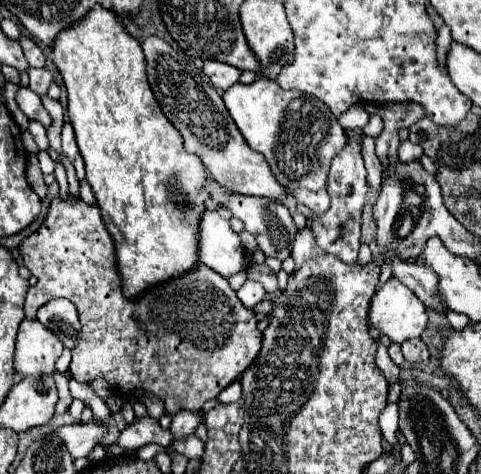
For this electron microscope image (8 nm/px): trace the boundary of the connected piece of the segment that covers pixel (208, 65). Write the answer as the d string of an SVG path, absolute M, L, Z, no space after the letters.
M207 60L203 66L203 72L209 76L211 84L221 92L225 92L235 82L239 82L239 76L241 76L241 70L229 66L229 64L217 62L217 60Z

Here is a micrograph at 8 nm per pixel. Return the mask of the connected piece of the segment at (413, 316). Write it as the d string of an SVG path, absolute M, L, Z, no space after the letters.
M389 278L385 286L375 292L371 300L371 310L369 310L369 322L373 328L377 328L381 334L387 334L391 342L405 342L409 338L419 338L423 330L427 328L427 310L423 302L397 278Z

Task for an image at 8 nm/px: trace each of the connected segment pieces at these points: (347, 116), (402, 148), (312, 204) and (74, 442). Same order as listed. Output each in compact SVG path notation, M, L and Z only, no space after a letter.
M351 106L351 110L341 114L339 118L343 128L359 128L359 130L367 124L367 120L369 120L369 114L365 112L363 106Z
M405 140L405 142L401 142L401 144L399 144L397 154L399 154L399 160L403 160L403 162L419 160L419 158L421 158L421 154L423 154L423 148L421 148L421 146L417 146L417 144L413 144L413 142L409 142L409 140Z
M299 188L299 190L295 190L295 198L297 198L297 202L309 206L315 214L325 214L329 210L329 204L331 204L327 190L309 192L305 188Z
M91 420L87 424L79 422L73 426L61 426L55 432L57 436L61 436L73 458L85 458L93 450L93 446L103 440L103 436L107 434L107 426L99 420Z

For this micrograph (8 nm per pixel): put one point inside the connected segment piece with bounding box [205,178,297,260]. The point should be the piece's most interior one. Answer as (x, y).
(272, 225)

